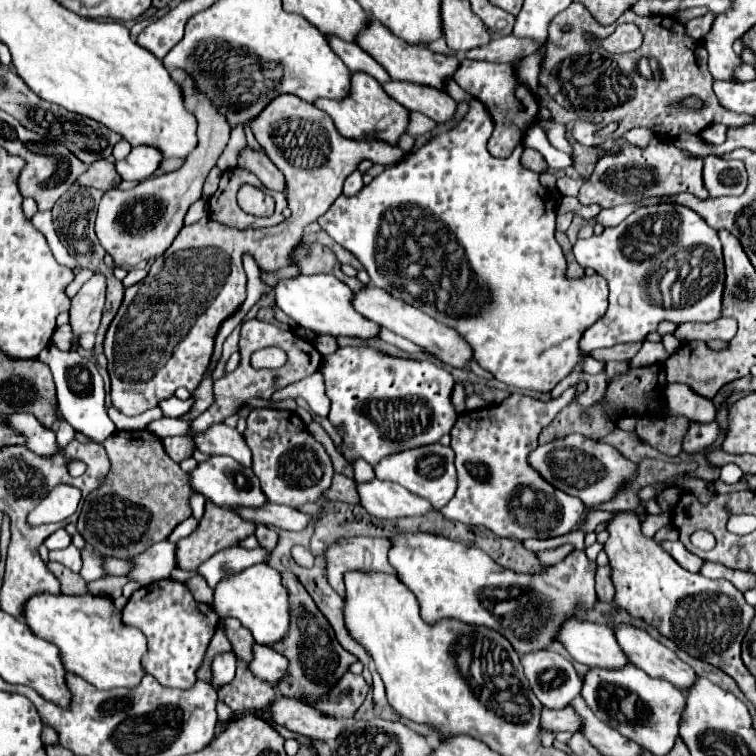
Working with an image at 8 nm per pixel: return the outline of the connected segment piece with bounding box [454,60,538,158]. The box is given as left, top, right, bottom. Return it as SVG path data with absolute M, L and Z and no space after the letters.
M462 60L454 76L458 86L462 86L462 90L466 90L470 96L478 98L492 114L494 132L488 142L488 150L496 158L510 156L512 150L522 142L526 130L538 120L538 100L526 86L516 80L516 66L518 62L492 64L480 60Z

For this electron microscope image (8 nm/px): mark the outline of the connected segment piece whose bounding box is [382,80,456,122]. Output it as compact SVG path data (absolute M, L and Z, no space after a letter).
M390 80L390 82L382 84L382 88L386 90L386 94L390 98L394 98L404 108L420 112L420 114L432 118L434 122L450 120L456 110L456 102L448 94L434 90L432 86Z

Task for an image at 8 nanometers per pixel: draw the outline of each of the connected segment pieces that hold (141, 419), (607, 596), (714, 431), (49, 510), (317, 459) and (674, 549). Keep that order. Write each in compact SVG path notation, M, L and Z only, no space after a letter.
M108 408L108 414L112 418L112 422L116 424L116 430L142 430L144 426L148 426L152 420L158 420L162 418L162 410L160 408L154 408L154 410L148 410L140 416L124 416L122 412L118 412L116 408Z
M610 564L608 566L598 566L598 572L596 572L596 594L604 602L610 602L614 598L614 584L612 584L610 574L612 574Z
M712 422L712 424L690 424L688 428L688 434L684 438L684 444L682 444L682 450L684 452L704 452L718 436L718 424Z
M60 484L28 514L26 518L28 526L62 522L76 512L78 502L80 502L80 490L68 484Z
M252 410L244 438L252 450L252 469L262 484L268 502L284 506L302 506L316 502L332 482L332 462L324 446L312 438L306 424L296 412L286 410Z
M676 540L676 542L664 542L662 548L664 548L680 566L684 566L688 572L694 572L694 574L700 572L700 568L702 568L704 562L702 562L698 556L694 556L692 552L688 552L688 550L682 546L680 540Z

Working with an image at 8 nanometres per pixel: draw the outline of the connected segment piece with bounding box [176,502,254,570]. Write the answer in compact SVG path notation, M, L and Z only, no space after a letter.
M206 502L206 510L204 510L202 520L198 522L198 528L188 538L178 542L178 550L176 550L176 554L178 554L178 568L182 568L182 570L196 570L202 562L212 558L218 550L238 546L240 540L244 540L244 538L248 538L252 534L254 534L254 522L246 522L236 512L220 508L220 506L214 506L212 502Z

